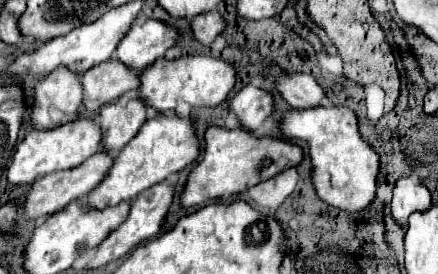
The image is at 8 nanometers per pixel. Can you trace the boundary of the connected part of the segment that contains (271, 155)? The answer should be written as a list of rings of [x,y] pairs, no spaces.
[[[209,127],[205,133],[205,155],[201,163],[191,171],[187,187],[181,195],[183,207],[201,205],[207,199],[225,199],[233,193],[243,193],[249,185],[257,185],[275,177],[277,173],[295,167],[303,161],[303,149],[275,137],[255,137],[251,131]]]

